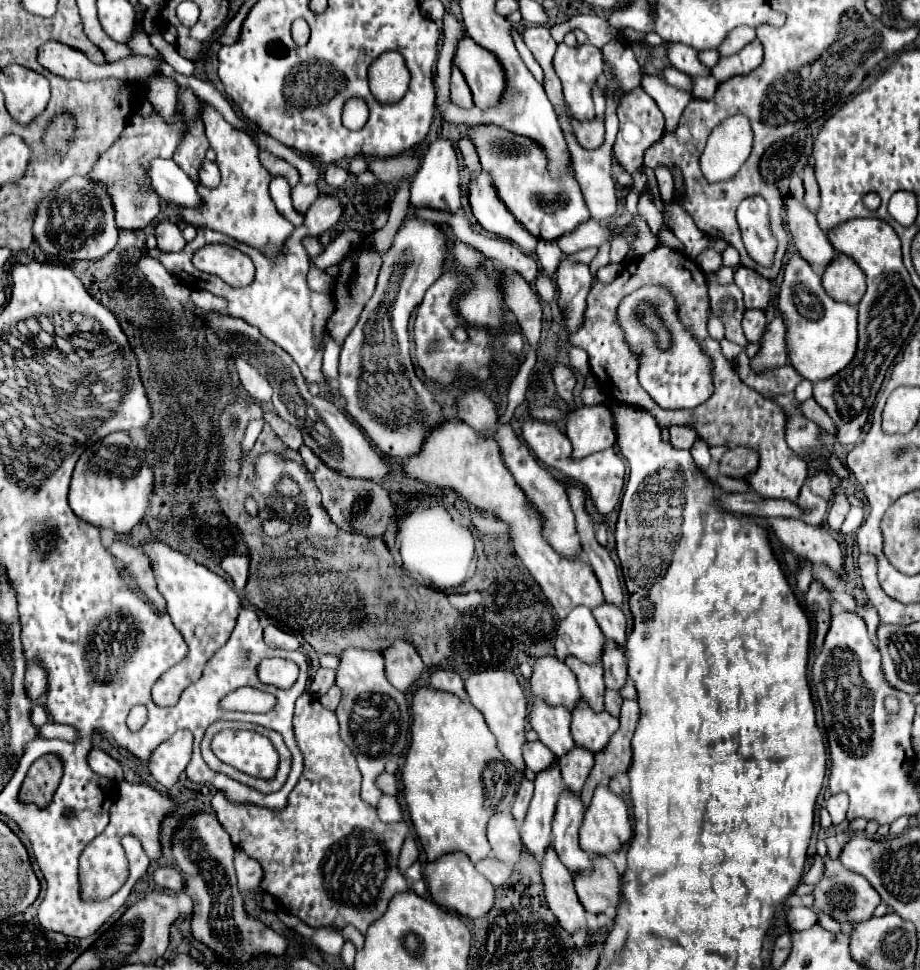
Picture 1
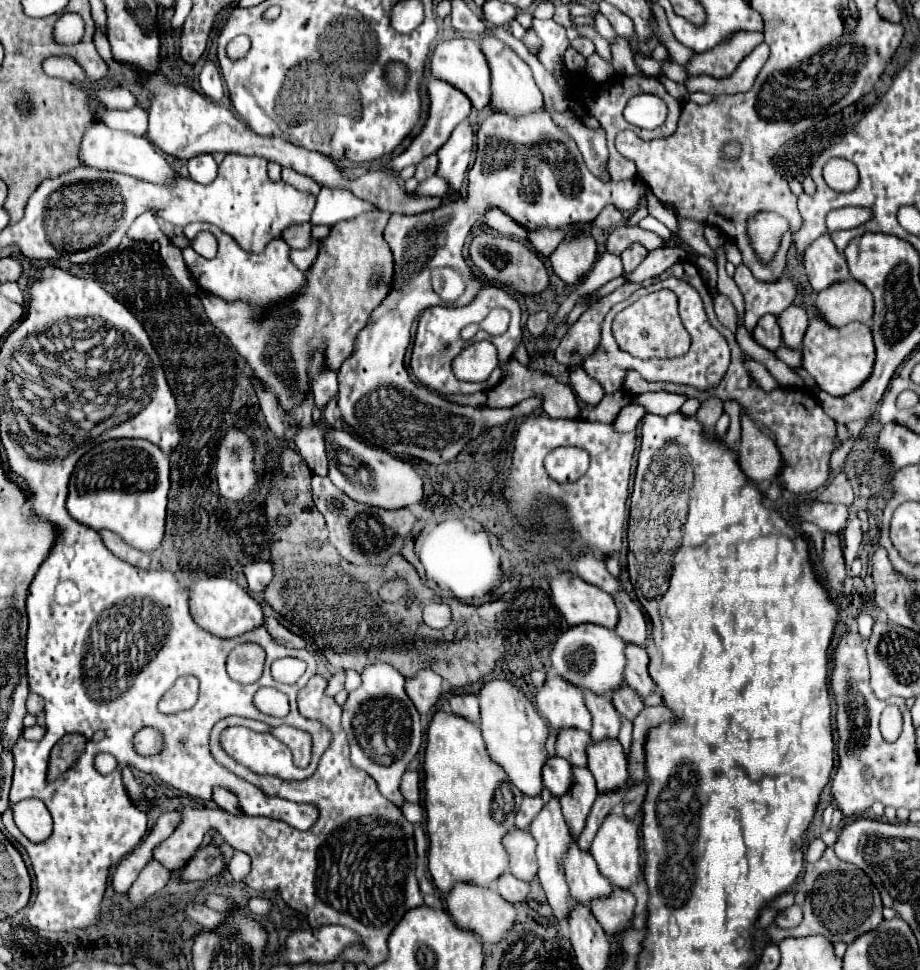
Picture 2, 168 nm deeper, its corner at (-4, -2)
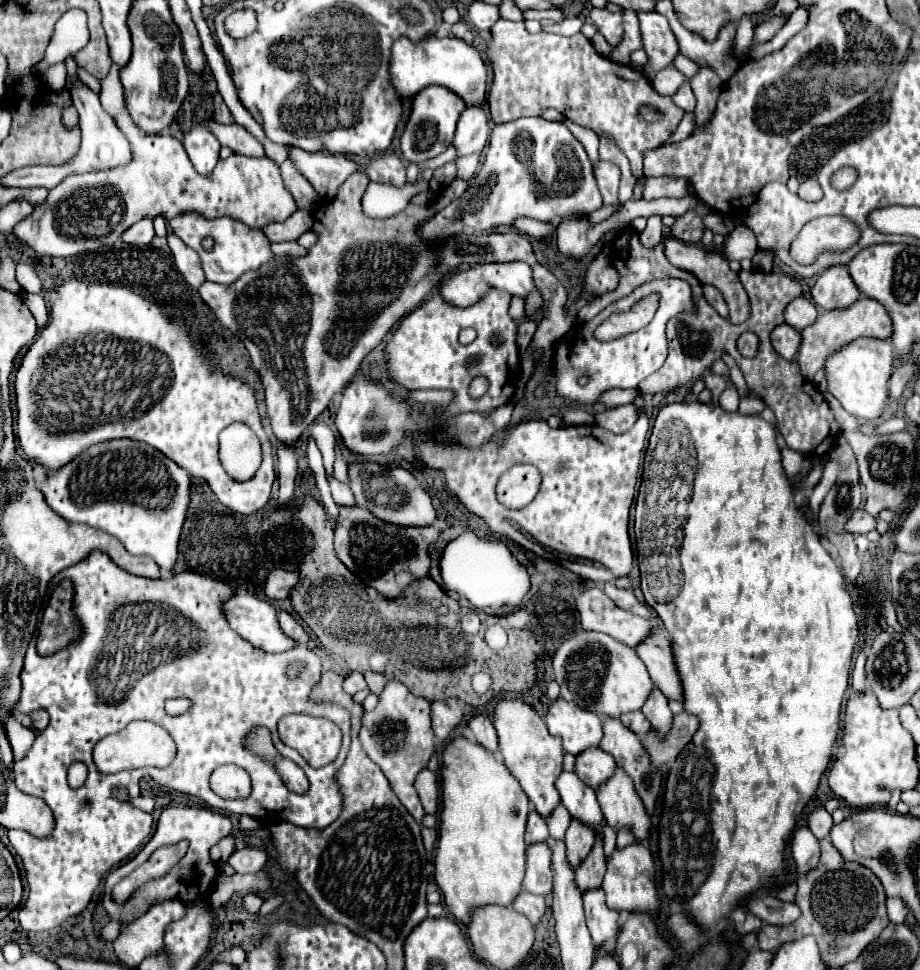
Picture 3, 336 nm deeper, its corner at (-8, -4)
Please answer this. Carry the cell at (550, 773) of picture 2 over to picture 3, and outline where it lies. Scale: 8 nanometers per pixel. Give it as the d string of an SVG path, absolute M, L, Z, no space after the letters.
M565 771L557 779L557 789L571 817L587 825L593 833L599 833L599 837L603 837L605 823L595 791L589 785L585 785L575 773L565 773Z

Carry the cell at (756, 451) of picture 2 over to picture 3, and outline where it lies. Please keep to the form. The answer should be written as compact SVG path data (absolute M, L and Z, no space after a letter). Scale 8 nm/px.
M747 393L745 397L741 397L741 405L739 405L739 413L741 415L755 415L761 413L765 409L763 399L755 397L755 393Z

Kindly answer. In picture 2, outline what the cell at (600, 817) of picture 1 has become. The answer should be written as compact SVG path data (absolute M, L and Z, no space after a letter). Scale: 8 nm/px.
M611 811L609 815L605 815L599 833L595 835L593 843L591 843L591 855L601 871L601 875L605 875L615 887L629 887L633 881L639 879L641 867L639 867L639 837L637 837L639 827L635 823L631 823L623 813L619 811Z

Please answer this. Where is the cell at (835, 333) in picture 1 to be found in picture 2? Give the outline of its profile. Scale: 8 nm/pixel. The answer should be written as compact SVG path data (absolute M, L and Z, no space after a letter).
M815 305L811 307L809 329L803 337L801 353L803 353L803 369L817 381L819 389L829 395L851 393L871 375L873 361L875 361L875 347L873 347L869 325L853 321L843 327L831 327L819 315Z

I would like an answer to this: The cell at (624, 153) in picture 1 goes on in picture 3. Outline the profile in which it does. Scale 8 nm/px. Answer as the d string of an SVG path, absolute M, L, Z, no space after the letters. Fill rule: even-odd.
M499 19L491 27L487 57L493 67L487 103L495 123L539 115L543 109L553 107L565 119L589 127L597 135L611 137L629 159L635 177L643 177L643 151L663 145L685 115L671 97L657 95L651 81L641 71L599 57L583 33L573 37L549 35L543 31L531 35L523 23ZM643 105L657 109L661 119L643 121L639 117L639 107Z

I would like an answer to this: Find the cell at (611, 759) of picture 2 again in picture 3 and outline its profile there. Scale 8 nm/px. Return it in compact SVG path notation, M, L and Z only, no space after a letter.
M617 767L615 775L603 783L603 787L597 791L597 799L607 825L611 825L615 831L627 827L639 843L649 837L651 819L643 803L639 803L639 795L635 793L631 779L627 773L623 773L623 769Z

